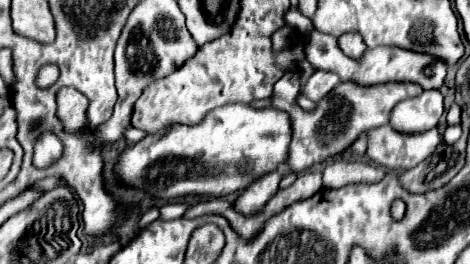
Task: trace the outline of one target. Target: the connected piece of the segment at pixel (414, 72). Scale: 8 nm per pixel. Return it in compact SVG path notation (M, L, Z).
M312 32L306 44L306 58L312 60L314 70L326 70L340 76L340 80L356 80L358 84L380 84L380 82L394 82L394 80L408 80L420 84L424 90L440 88L446 78L446 66L444 60L434 60L434 56L428 56L424 52L408 52L404 48L396 46L378 46L374 50L366 50L362 60L348 58L340 48L338 41L328 34Z

